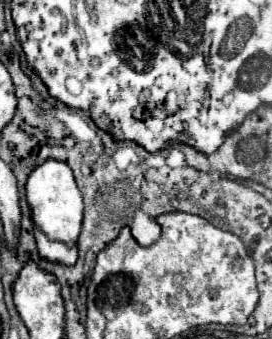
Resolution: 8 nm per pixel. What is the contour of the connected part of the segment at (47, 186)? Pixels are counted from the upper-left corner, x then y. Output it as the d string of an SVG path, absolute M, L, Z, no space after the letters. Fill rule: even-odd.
M47 159L43 165L39 165L27 179L27 201L35 223L35 241L39 257L49 263L71 267L79 257L77 239L83 221L83 201L69 165L55 159Z

